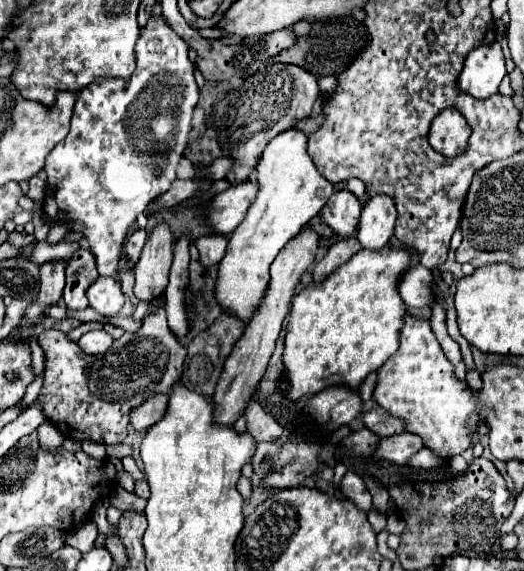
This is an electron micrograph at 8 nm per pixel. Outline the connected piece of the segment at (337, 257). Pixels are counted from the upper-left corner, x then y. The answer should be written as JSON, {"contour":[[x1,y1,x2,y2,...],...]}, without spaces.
{"contour":[[355,237,337,241,335,245,331,245,329,253,321,261,317,261,315,267,313,267,313,283,321,283,329,273,333,273,343,263,347,263,347,259,353,257,355,253,359,253,361,249,363,247]]}

